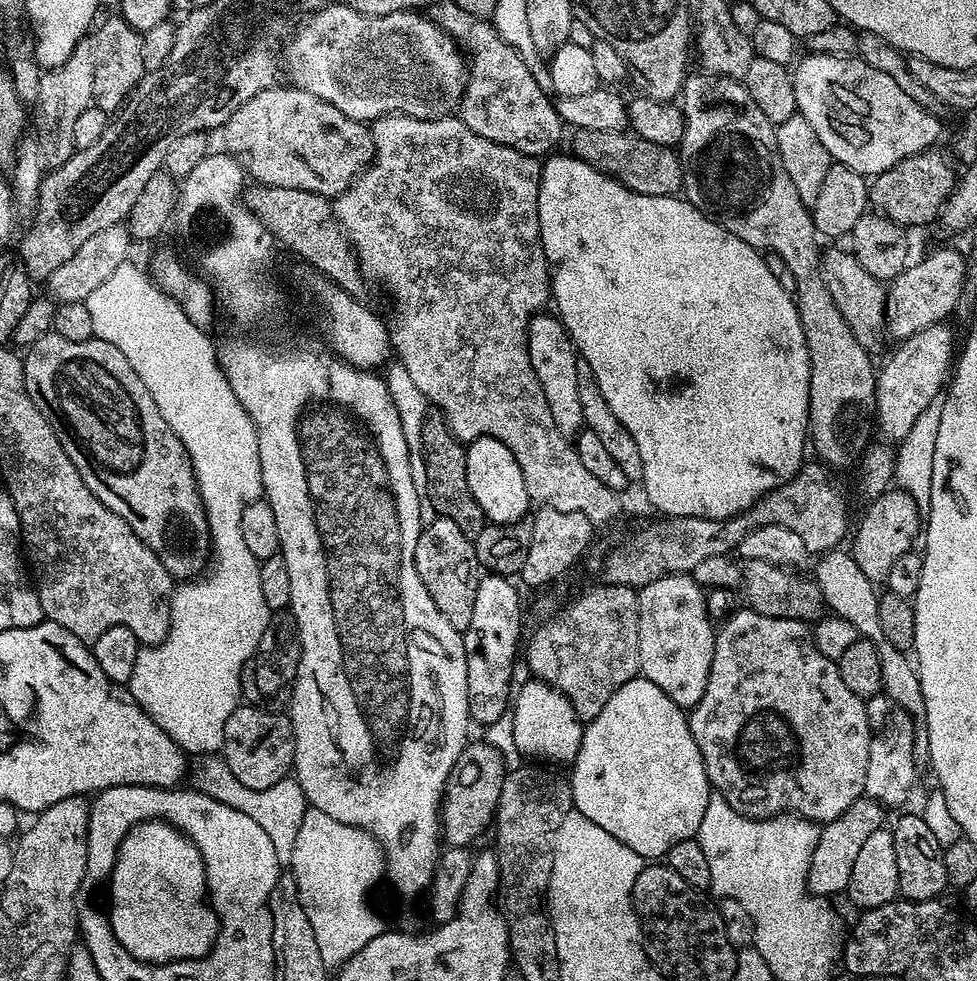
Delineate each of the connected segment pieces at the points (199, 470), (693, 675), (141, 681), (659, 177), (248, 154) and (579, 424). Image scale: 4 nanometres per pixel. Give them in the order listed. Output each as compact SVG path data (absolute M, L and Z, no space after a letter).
M133 262L118 266L106 282L90 294L86 301L90 318L94 318L94 337L110 342L126 354L126 362L134 366L138 378L146 382L146 390L158 402L158 410L166 418L168 427L178 434L184 443L188 457L192 460L192 469L196 472L196 484L200 487L200 496L204 500L204 513L208 519L210 542L218 542L218 530L224 524L232 526L232 538L240 548L246 548L242 542L242 509L240 500L244 500L244 448L252 448L252 431L256 424L248 415L243 402L237 398L230 386L227 375L216 359L217 345L207 335L205 329L198 327L182 310L182 306L173 296L167 296L159 284Z
M669 574L659 576L654 582L643 585L638 592L638 642L640 655L638 668L643 679L654 682L682 710L695 708L708 685L712 669L712 655L716 649L716 632L708 621L708 608L704 605L705 589L691 575Z
M246 562L240 564L242 568L234 566L238 564L228 564L228 568L220 568L213 563L199 578L181 583L184 585L181 588L179 585L173 591L170 597L168 634L159 644L145 647L136 655L134 674L126 685L127 691L140 709L188 754L216 754L221 751L224 723L241 703L244 663L251 658L252 651L259 649L259 640L270 626L270 609L262 598L260 589L260 564L255 564L253 568L246 568Z
M579 130L575 135L571 151L576 157L613 180L625 184L631 192L647 196L674 196L683 189L684 167L680 165L680 157L672 148L658 142L646 142L642 137L626 130Z
M291 86L264 88L254 94L250 102L242 102L242 106L230 114L222 132L228 135L227 151L244 165L245 173L251 179L253 176L256 184L317 192L329 198L346 191L376 155L372 129L367 123L342 114L342 110L330 106L330 102L322 102L322 98L314 98L314 94L306 90Z
M537 314L528 324L528 353L530 366L534 366L534 374L542 386L542 394L546 394L546 406L550 406L550 414L554 418L554 426L565 438L572 438L585 427L584 411L580 401L580 379L578 378L578 353L563 324L555 315Z

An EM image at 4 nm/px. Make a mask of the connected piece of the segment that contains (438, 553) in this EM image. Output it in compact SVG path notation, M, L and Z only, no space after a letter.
M451 518L443 519L434 521L421 531L414 550L414 562L418 578L422 578L434 606L438 606L450 626L463 634L474 614L474 598L480 585L482 565L476 557L473 541L464 533L463 527Z

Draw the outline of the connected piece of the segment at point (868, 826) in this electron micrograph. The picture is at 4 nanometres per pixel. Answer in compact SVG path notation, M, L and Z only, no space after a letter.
M861 798L838 818L829 820L820 828L820 837L814 846L814 854L808 863L806 887L813 896L832 898L835 892L843 893L850 882L850 874L854 870L854 858L858 858L858 850L862 850L862 842L874 834L885 823L885 809L882 805L869 798Z

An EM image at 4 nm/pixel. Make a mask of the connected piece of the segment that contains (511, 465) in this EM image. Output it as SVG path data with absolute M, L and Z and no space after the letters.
M479 436L477 440L471 441L467 448L463 470L466 488L472 491L471 499L493 525L515 526L521 523L529 515L530 497L514 454L501 440L496 440L492 436Z

